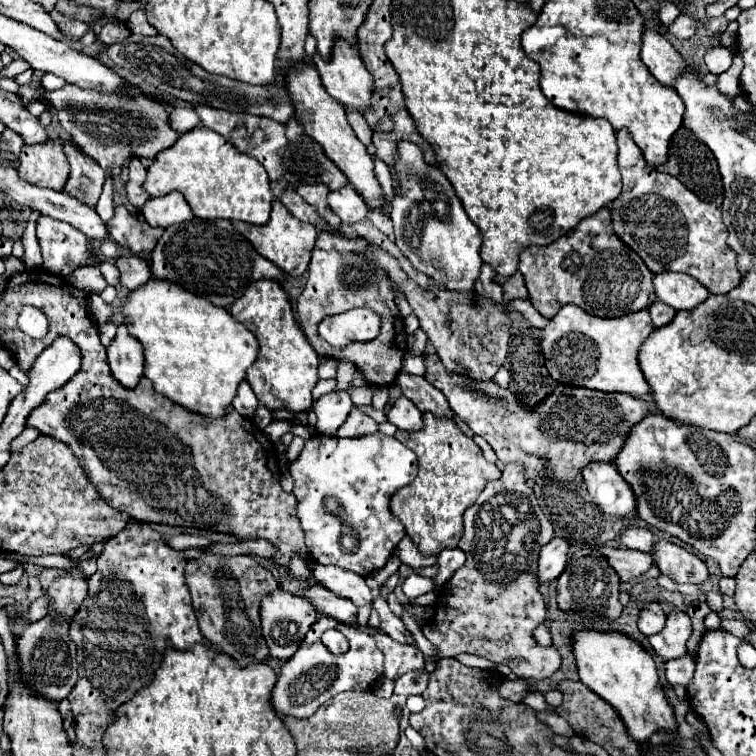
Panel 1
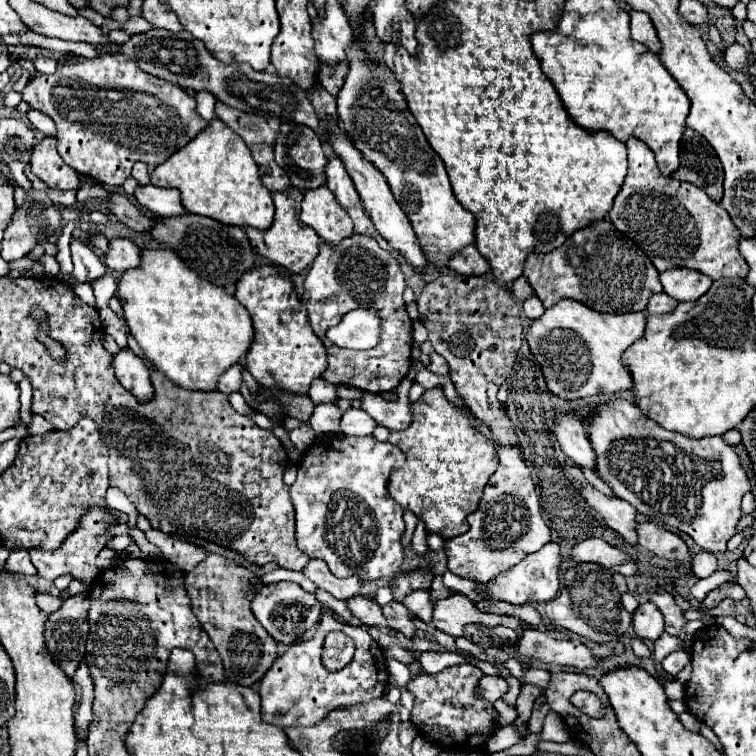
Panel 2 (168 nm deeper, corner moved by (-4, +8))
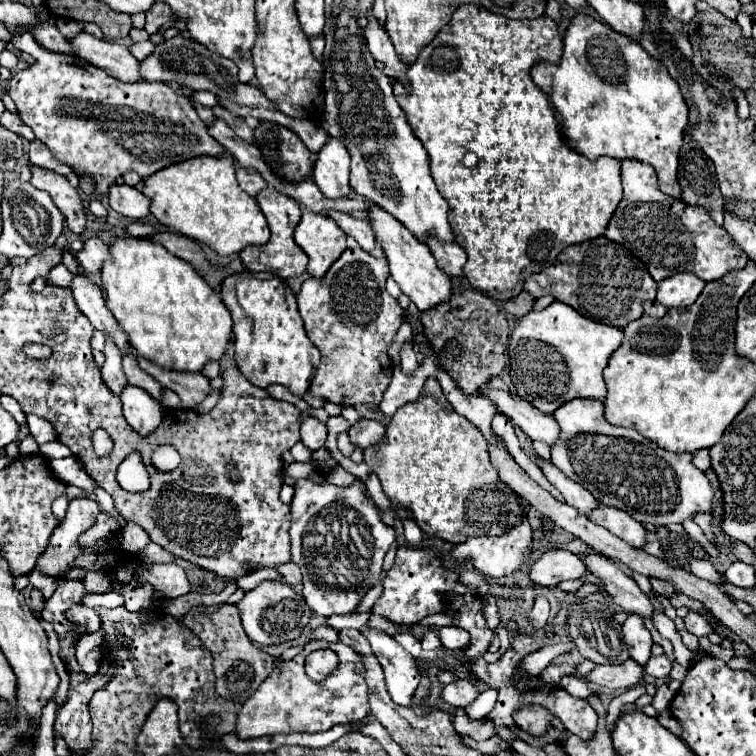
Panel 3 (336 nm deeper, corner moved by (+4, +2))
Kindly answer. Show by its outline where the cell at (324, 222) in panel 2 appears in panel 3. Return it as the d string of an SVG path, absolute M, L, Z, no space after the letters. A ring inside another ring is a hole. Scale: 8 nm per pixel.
M305 212L301 222L295 228L295 242L309 256L307 272L315 278L321 278L327 268L341 256L347 248L347 234L337 226L337 222L327 214Z

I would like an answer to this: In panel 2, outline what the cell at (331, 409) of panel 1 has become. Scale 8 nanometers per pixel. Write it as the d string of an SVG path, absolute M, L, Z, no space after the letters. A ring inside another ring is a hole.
M317 404L313 414L311 414L311 428L313 432L321 438L327 434L335 434L339 430L339 418L341 418L341 410L335 404Z

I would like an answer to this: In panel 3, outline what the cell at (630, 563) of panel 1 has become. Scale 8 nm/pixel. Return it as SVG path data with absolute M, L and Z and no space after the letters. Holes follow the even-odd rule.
M547 550L533 566L531 580L539 586L557 586L569 578L581 578L587 574L587 564L579 554L567 550Z

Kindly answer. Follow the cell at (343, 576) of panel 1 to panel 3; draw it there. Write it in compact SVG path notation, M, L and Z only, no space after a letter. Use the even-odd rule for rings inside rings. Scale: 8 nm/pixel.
M287 562L287 564L279 566L277 570L283 574L283 578L285 578L287 584L295 584L295 582L301 582L303 580L303 576L299 572L299 566L295 562Z

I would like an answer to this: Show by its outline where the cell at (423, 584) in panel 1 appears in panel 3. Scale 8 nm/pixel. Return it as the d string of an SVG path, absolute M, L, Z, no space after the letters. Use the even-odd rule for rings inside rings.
M543 594L535 596L535 606L529 612L529 622L533 624L533 628L539 628L539 630L543 630L545 624L549 622L549 602Z

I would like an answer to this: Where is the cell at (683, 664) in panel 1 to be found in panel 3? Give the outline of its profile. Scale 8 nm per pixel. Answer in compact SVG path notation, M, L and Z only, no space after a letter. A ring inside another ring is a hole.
M665 654L651 656L649 662L645 664L645 672L651 674L653 678L669 678L669 674L671 674L671 660Z

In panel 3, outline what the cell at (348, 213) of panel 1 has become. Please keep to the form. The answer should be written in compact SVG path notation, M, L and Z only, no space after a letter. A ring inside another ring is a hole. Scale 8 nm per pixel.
M329 138L327 144L319 150L317 162L313 166L313 180L323 192L323 196L331 200L339 200L351 194L349 154L339 140Z

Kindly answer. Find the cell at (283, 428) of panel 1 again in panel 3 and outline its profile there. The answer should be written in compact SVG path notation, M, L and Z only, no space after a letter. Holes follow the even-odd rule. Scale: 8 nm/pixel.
M301 440L291 448L291 454L293 454L293 458L295 458L297 462L311 462L311 460L313 460L313 458L311 458L313 452L311 452Z

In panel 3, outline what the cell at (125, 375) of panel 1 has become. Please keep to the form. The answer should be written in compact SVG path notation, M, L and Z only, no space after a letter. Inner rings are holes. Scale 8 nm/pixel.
M127 384L123 392L119 394L119 398L123 404L125 420L141 436L151 434L163 420L161 404L151 394L147 394L143 388Z

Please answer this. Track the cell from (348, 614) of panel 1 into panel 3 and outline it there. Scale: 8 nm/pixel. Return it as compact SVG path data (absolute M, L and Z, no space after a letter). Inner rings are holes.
M365 624L359 632L367 638L373 654L383 666L385 684L391 698L401 706L411 706L411 696L421 680L417 660L407 650L403 650L393 636L371 628L369 624Z

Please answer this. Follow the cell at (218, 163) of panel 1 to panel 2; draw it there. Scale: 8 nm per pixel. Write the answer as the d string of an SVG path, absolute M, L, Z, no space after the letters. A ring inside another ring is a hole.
M219 118L211 120L209 128L199 134L195 142L189 142L187 148L159 164L151 174L151 184L177 188L187 214L207 216L225 226L251 226L267 230L273 222L271 192L259 182L259 168L249 148Z

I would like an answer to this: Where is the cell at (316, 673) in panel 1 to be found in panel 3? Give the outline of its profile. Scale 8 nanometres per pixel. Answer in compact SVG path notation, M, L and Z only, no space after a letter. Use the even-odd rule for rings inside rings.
M311 640L301 654L291 660L277 660L271 676L259 686L259 692L247 700L237 716L237 736L239 738L259 738L259 736L275 736L275 734L291 734L291 732L321 732L329 730L335 724L359 720L369 714L367 700L367 682L363 672L363 662L359 654L345 646L343 642L327 642L327 640ZM319 648L331 648L339 654L339 668L323 682L313 682L305 676L303 664L305 656Z

